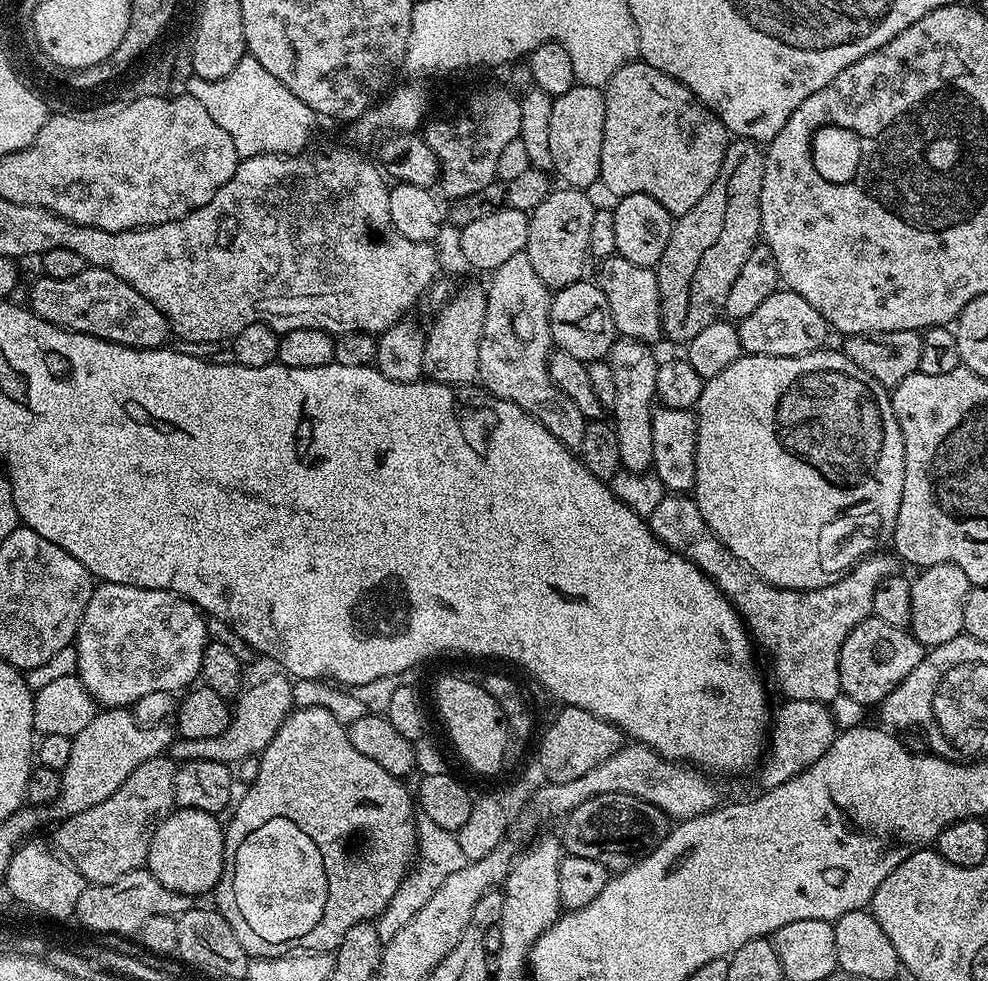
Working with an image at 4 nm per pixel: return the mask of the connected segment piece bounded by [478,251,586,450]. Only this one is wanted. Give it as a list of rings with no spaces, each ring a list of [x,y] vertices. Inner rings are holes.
[[[526,253],[514,254],[514,258],[502,262],[495,272],[491,273],[489,284],[486,284],[488,301],[486,302],[486,322],[482,330],[482,342],[478,350],[478,362],[480,363],[479,383],[492,395],[514,402],[514,406],[522,406],[522,410],[529,412],[535,420],[540,420],[558,442],[562,442],[568,448],[579,449],[586,423],[582,410],[554,386],[548,369],[548,355],[554,350],[552,335],[550,334],[550,302],[552,297],[550,289],[538,278],[538,273],[530,262]]]

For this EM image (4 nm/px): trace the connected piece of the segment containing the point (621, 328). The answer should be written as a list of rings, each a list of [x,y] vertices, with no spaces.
[[[606,256],[599,261],[594,282],[606,294],[606,302],[610,306],[610,314],[614,318],[614,326],[621,337],[629,340],[661,339],[660,330],[660,291],[655,271],[642,266],[634,266],[621,256]]]

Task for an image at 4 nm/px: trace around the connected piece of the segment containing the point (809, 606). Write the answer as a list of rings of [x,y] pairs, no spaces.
[[[665,494],[662,502],[658,502],[657,508],[646,519],[648,529],[666,547],[682,554],[687,560],[694,561],[720,587],[724,597],[736,607],[749,633],[754,637],[755,643],[759,647],[761,644],[772,655],[772,672],[776,675],[776,684],[785,692],[783,695],[787,699],[828,704],[835,696],[841,695],[838,658],[842,650],[842,642],[846,642],[850,630],[854,630],[858,622],[872,615],[874,590],[878,590],[878,582],[882,582],[894,572],[891,555],[890,557],[880,556],[881,554],[865,556],[860,563],[855,564],[830,586],[799,592],[789,588],[779,588],[766,582],[758,574],[751,572],[738,558],[734,558],[734,554],[730,554],[730,550],[716,537],[714,530],[706,526],[706,518],[702,518],[702,510],[698,510],[695,499],[691,495]]]

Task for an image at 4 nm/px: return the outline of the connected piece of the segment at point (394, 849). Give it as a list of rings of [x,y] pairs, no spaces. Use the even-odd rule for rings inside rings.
[[[318,706],[296,708],[295,711],[288,715],[282,722],[278,734],[274,734],[274,738],[268,743],[266,750],[260,753],[256,765],[255,780],[247,785],[248,789],[245,790],[244,797],[242,797],[241,800],[239,797],[239,799],[235,801],[234,807],[231,809],[230,819],[234,821],[234,826],[240,826],[240,820],[266,820],[266,818],[270,818],[272,814],[276,814],[276,816],[290,816],[290,812],[306,812],[306,810],[328,810],[328,812],[346,812],[346,814],[348,814],[348,824],[346,824],[346,828],[342,830],[342,836],[340,836],[340,838],[338,838],[338,836],[336,836],[336,838],[332,838],[332,836],[320,838],[320,840],[322,840],[322,846],[332,846],[330,854],[336,856],[334,864],[330,866],[330,880],[328,880],[332,892],[330,892],[330,898],[326,900],[326,906],[324,906],[324,910],[322,910],[322,914],[320,914],[320,920],[316,922],[314,930],[308,930],[308,928],[304,926],[304,934],[302,934],[302,954],[315,954],[317,952],[335,953],[342,942],[342,938],[346,938],[346,932],[348,930],[359,924],[375,921],[377,919],[375,916],[382,915],[391,904],[394,904],[396,895],[400,889],[400,883],[402,883],[404,877],[408,875],[418,855],[418,845],[416,842],[416,818],[418,808],[414,803],[413,793],[411,796],[411,794],[408,793],[407,786],[404,784],[407,783],[405,783],[401,777],[395,776],[394,774],[386,774],[386,770],[382,770],[382,766],[378,766],[378,762],[374,762],[371,758],[366,758],[364,755],[358,754],[358,750],[354,750],[354,746],[350,746],[347,727],[340,724],[338,718],[334,718],[334,714],[330,714],[330,710],[322,710]],[[256,806],[270,806],[272,810],[258,812],[258,814],[260,814],[260,818],[258,818],[258,814],[254,814],[254,812],[256,812]],[[246,810],[250,812],[248,818],[246,818],[246,816],[240,818],[240,812],[246,812]]]

